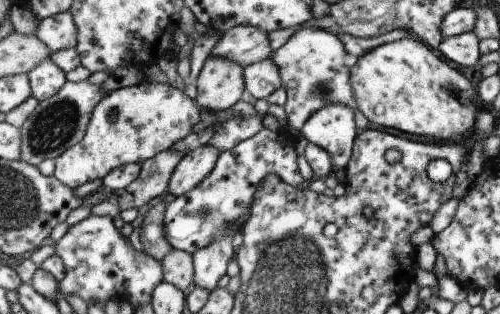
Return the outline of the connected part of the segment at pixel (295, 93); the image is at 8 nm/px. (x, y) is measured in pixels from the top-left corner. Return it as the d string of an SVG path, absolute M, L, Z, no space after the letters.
M314 27L304 28L298 31L280 50L274 48L271 56L278 65L282 77L282 88L286 94L283 110L286 123L290 128L300 132L305 122L319 110L328 105L348 105L357 108L357 96L351 81L351 68L344 60L344 44L338 35L328 32L326 29L316 29Z

